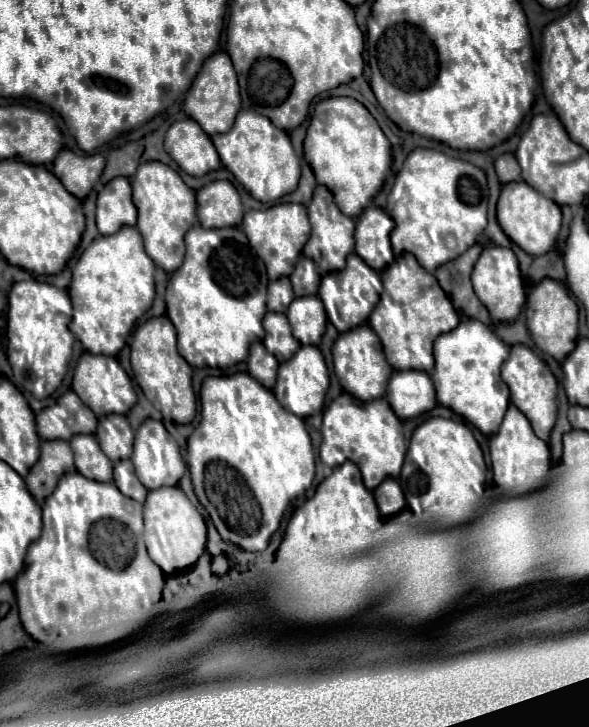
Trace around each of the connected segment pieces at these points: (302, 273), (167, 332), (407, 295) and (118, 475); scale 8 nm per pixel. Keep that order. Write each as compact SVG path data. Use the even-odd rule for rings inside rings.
M299 256L299 262L297 262L293 274L289 276L289 280L295 290L295 296L309 296L309 294L317 294L321 276L317 272L315 262L311 262L311 258Z
M157 316L157 318L149 318L145 324L138 325L130 341L130 361L133 368L133 376L137 380L137 384L141 386L141 390L145 392L145 396L149 398L149 402L165 416L165 420L173 420L177 424L189 424L197 412L198 399L192 386L193 369L177 352L177 338L175 338L175 326L171 324L171 320L167 316Z
M401 254L387 270L381 272L383 294L375 306L369 324L379 334L387 362L395 370L433 370L433 342L439 334L451 332L459 324L451 300L441 290L433 274L423 270L413 254Z
M129 458L125 460L119 460L115 464L115 470L113 470L113 482L115 486L129 498L137 500L137 502L145 502L145 496L147 496L147 488L139 482L139 478L135 476L133 472L133 464Z

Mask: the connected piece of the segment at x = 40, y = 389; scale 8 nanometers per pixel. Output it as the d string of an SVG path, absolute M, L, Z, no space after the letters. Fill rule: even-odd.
M15 282L9 292L7 312L7 358L15 382L35 398L51 396L61 384L73 352L75 336L67 328L71 320L71 300L67 290L41 282Z

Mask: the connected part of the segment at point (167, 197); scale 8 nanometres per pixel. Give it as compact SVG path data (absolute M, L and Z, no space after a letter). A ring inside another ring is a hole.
M157 160L143 162L131 178L131 186L137 208L137 230L143 238L145 250L159 268L171 274L183 262L183 236L195 224L195 190L191 190L173 168Z

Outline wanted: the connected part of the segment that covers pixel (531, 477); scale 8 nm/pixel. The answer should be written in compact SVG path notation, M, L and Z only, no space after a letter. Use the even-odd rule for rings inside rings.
M513 404L509 406L509 410L505 414L499 432L491 436L489 450L491 450L493 480L497 482L497 486L507 488L509 492L515 490L515 492L523 494L523 492L535 490L535 488L539 488L539 484L545 480L545 476L549 472L549 464L551 464L549 446L541 438L535 436L525 414Z

